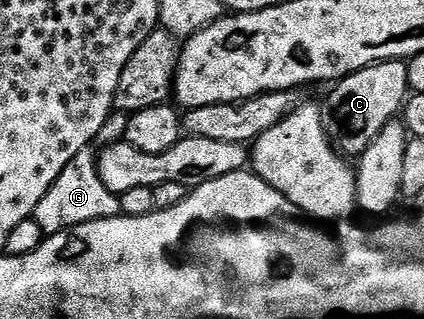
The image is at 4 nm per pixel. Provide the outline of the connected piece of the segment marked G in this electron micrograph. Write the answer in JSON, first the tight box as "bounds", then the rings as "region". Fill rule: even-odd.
{"bounds":[34,147,121,236],"region":[[[86,147],[79,152],[74,162],[70,162],[70,166],[66,166],[66,170],[58,174],[54,186],[46,190],[46,198],[38,202],[34,218],[38,226],[42,226],[45,236],[53,236],[74,226],[82,226],[82,222],[94,222],[121,215],[120,197],[106,190],[106,186],[102,186],[102,178],[98,178],[96,165],[97,153],[92,151],[91,147]]]}

